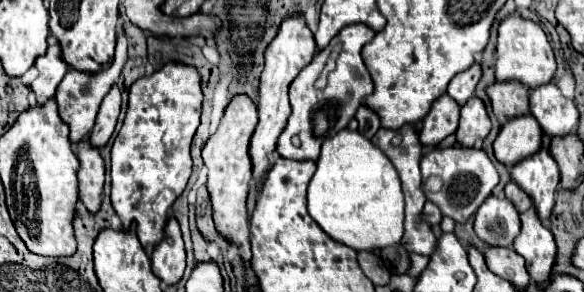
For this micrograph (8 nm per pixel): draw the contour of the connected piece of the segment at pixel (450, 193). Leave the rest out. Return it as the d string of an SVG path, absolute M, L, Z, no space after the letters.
M433 147L427 155L423 155L421 159L421 173L423 173L423 181L427 181L431 175L441 177L443 187L433 193L425 187L423 183L423 191L427 195L429 201L433 201L443 215L455 219L457 223L465 223L467 219L471 219L475 215L475 211L481 207L481 203L491 195L491 191L497 187L499 183L499 175L497 169L493 167L491 159L487 157L487 153L483 149L477 147L445 147L445 149L437 149Z

